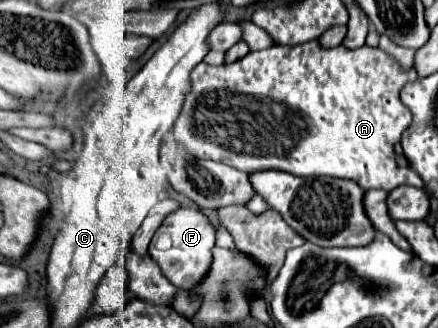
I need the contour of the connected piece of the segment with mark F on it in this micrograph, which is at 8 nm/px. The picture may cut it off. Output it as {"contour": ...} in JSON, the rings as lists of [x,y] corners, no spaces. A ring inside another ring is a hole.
{"contour":[[[183,207],[175,213],[171,213],[163,225],[159,227],[159,231],[155,233],[151,245],[149,245],[149,255],[157,261],[157,265],[161,267],[163,275],[167,275],[167,279],[177,287],[177,289],[191,289],[195,287],[195,283],[199,283],[199,279],[203,279],[203,275],[207,273],[207,267],[211,267],[211,249],[215,247],[215,227],[211,225],[209,217],[203,215],[199,209],[189,209]],[[167,233],[171,237],[171,249],[157,249],[155,241]]]}

